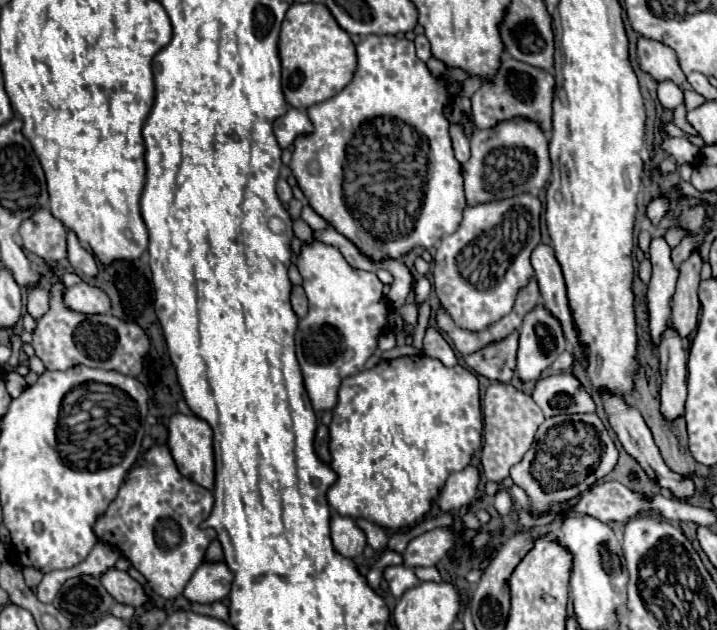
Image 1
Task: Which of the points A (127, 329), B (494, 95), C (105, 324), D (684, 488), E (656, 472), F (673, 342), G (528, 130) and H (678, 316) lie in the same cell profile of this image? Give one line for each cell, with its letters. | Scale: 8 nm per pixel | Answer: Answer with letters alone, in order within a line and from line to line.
A C
B
D E
F
G
H

